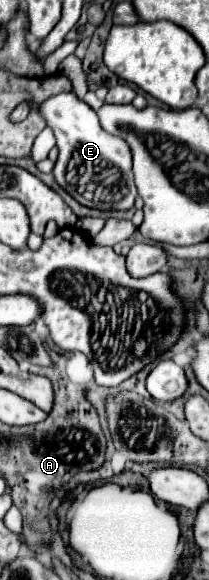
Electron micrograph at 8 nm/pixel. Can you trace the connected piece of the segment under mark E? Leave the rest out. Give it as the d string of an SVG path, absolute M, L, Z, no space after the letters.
M58 94L52 96L48 102L42 106L42 114L50 128L56 134L56 146L58 146L58 160L54 164L54 180L58 182L60 188L64 188L78 204L96 208L96 210L130 210L134 206L134 200L138 196L136 186L134 186L134 176L132 176L132 152L130 146L108 132L102 130L96 112L82 100L76 98L76 94Z

